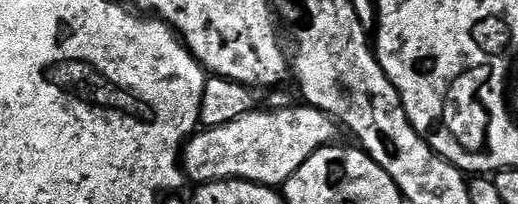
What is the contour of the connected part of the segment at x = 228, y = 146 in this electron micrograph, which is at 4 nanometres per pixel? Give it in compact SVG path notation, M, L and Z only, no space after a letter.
M308 104L281 106L278 110L248 110L243 116L227 124L201 128L185 143L180 163L190 183L218 182L227 178L243 178L248 182L262 182L264 186L284 187L287 181L319 148L330 145L339 131L338 123L327 112Z

